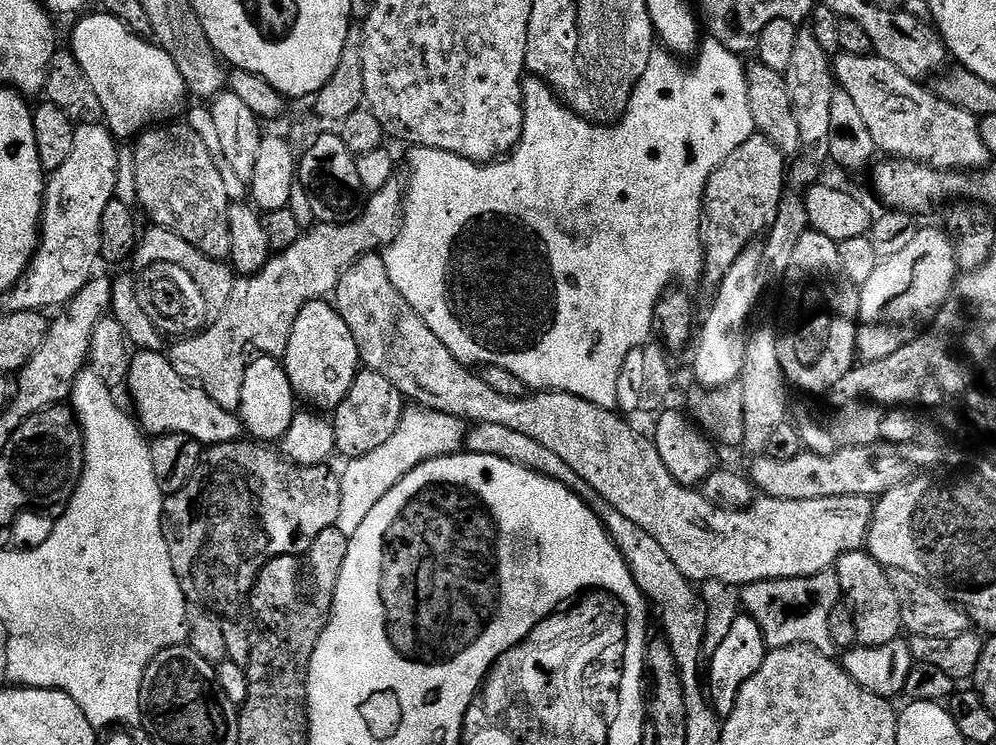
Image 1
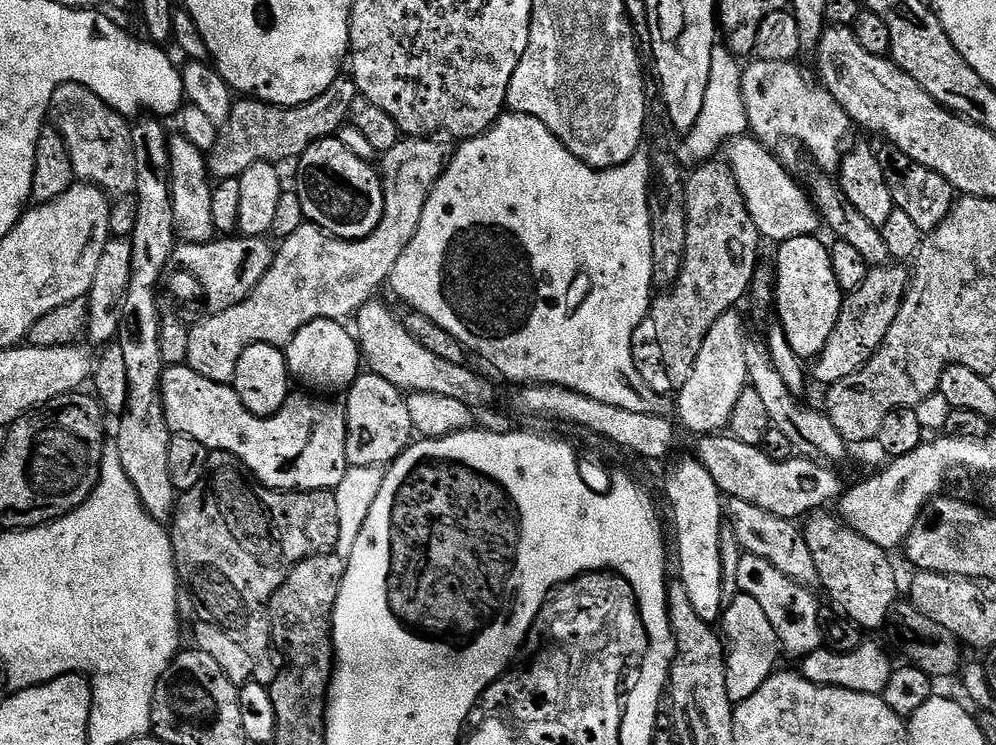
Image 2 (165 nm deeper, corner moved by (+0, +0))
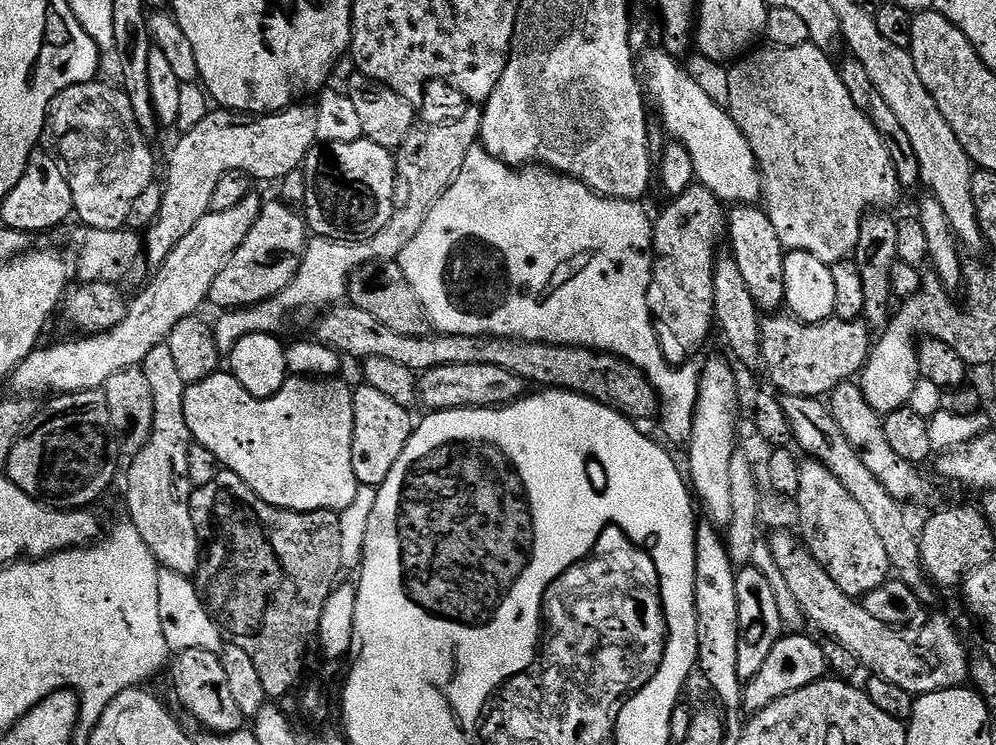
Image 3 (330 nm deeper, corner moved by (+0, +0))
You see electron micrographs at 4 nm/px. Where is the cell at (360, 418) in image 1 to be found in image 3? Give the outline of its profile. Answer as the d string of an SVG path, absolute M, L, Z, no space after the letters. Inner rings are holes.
M367 386L357 387L352 394L354 402L354 438L352 439L352 461L354 462L354 474L360 485L366 488L377 489L382 482L386 482L386 474L394 470L394 462L402 458L402 450L406 450L406 442L412 437L414 431L414 419L409 409L398 406L391 398L386 398L379 390Z

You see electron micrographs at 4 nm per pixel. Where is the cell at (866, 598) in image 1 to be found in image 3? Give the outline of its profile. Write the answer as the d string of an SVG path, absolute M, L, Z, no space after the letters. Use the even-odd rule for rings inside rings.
M805 459L798 474L798 494L795 506L801 511L799 535L804 545L814 554L814 558L838 582L838 590L848 596L862 598L870 590L878 590L890 579L892 563L882 546L882 538L874 531L870 517L862 511L862 506L846 494L846 486L826 470L818 461Z

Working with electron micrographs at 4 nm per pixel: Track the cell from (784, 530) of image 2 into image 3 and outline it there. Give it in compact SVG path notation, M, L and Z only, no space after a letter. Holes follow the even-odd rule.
M773 531L767 537L768 549L774 556L790 594L802 606L805 621L813 624L830 640L836 640L860 663L865 673L886 678L894 686L902 686L913 696L919 698L931 692L941 692L947 688L959 688L970 676L970 655L964 649L956 628L944 616L936 616L925 624L915 626L893 626L878 622L871 614L866 614L863 603L855 596L848 596L838 590L838 582L810 554L803 539L795 531Z

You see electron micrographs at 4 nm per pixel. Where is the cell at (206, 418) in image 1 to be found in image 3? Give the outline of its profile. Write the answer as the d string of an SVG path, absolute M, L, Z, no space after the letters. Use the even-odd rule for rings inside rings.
M217 370L202 382L194 382L185 387L186 426L190 426L190 434L195 443L206 446L206 450L210 450L210 454L214 454L214 458L218 458L221 466L229 472L238 474L238 478L242 478L242 482L246 482L246 486L250 486L250 490L254 490L254 494L258 494L266 502L291 512L341 513L346 510L346 506L350 506L350 502L354 502L354 494L358 494L358 490L362 487L354 474L354 462L352 461L352 439L354 438L354 402L352 401L352 394L353 389L351 387L347 388L340 381L340 378L292 376L282 386L282 390L278 390L278 394L274 394L265 400L259 400L254 398L254 394L250 394L250 390L246 390L246 386L242 386L242 382L238 382L238 378L232 376L231 371Z

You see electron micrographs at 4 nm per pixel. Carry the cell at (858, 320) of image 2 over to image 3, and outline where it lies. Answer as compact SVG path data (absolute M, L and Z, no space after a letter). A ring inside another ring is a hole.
M772 314L760 326L760 359L768 371L777 393L784 396L827 397L840 384L849 383L863 369L874 347L874 336L863 319L823 320L817 324L803 324L788 314Z

